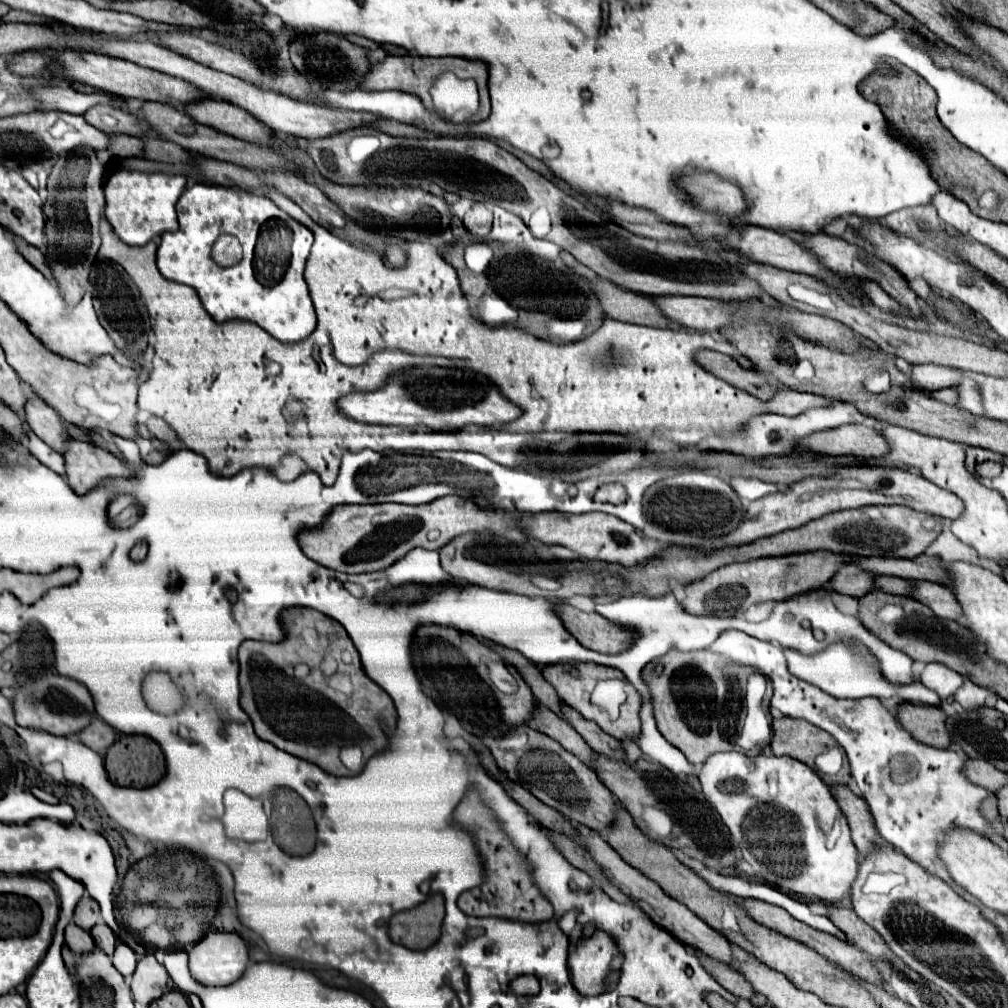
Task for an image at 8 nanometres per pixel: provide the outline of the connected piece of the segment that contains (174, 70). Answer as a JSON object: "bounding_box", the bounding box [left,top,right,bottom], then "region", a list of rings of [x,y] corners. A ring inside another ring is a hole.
{"bounding_box":[103,40,381,140],"region":[[[127,40],[111,42],[111,46],[107,46],[107,50],[103,50],[103,54],[117,56],[117,58],[127,58],[131,62],[139,62],[141,66],[147,66],[147,68],[153,68],[153,70],[163,70],[165,74],[195,82],[207,94],[223,96],[223,100],[231,102],[231,104],[237,104],[243,110],[249,110],[251,114],[255,114],[255,118],[261,118],[261,122],[267,122],[267,126],[271,126],[273,130],[279,130],[281,134],[295,136],[295,138],[305,138],[305,140],[327,138],[327,136],[333,136],[333,134],[339,134],[339,132],[345,132],[345,130],[351,130],[351,128],[359,128],[363,124],[371,124],[371,122],[381,120],[379,114],[319,106],[319,104],[311,104],[311,102],[293,100],[285,94],[277,94],[277,92],[271,92],[271,90],[255,88],[253,84],[249,84],[241,78],[229,76],[225,72],[217,72],[217,70],[207,68],[203,64],[191,62],[189,58],[179,58],[177,54],[171,54],[171,50],[163,50],[159,44],[153,44],[149,40],[145,40],[145,42],[127,42]]]}

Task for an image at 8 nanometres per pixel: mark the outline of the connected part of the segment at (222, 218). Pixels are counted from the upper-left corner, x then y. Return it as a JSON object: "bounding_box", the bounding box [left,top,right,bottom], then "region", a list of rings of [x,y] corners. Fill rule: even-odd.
{"bounding_box":[157,184,317,344],"region":[[[207,184],[185,188],[177,202],[177,220],[179,232],[173,236],[175,240],[165,246],[165,254],[169,256],[159,258],[157,248],[157,268],[163,278],[195,288],[203,308],[215,322],[255,322],[285,344],[305,340],[315,330],[317,318],[303,280],[313,234],[305,230],[305,226],[299,224],[299,232],[307,232],[307,246],[301,244],[301,248],[293,248],[291,258],[291,246],[297,236],[291,228],[289,240],[289,214],[265,196]],[[219,234],[233,234],[243,246],[243,258],[233,268],[221,268],[211,258],[211,246]],[[287,270],[289,280],[283,280]]]}

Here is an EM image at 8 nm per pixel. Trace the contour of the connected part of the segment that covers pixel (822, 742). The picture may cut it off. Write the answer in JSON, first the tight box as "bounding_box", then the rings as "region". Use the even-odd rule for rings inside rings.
{"bounding_box":[771,718,839,768],"region":[[[795,718],[773,720],[771,750],[775,756],[791,756],[807,766],[815,768],[815,756],[827,750],[827,746],[839,746],[825,730]]]}

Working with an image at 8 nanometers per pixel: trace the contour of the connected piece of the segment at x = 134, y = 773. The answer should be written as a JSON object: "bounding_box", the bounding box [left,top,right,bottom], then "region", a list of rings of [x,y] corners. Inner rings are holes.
{"bounding_box":[105,736,165,788],"region":[[[119,736],[105,754],[105,770],[113,784],[147,788],[163,778],[165,758],[159,744],[147,736]]]}

